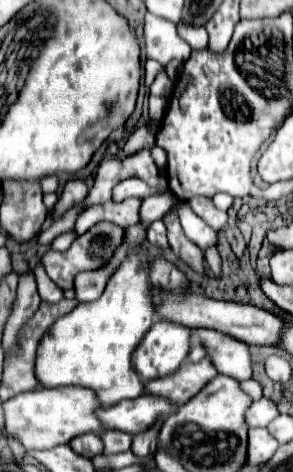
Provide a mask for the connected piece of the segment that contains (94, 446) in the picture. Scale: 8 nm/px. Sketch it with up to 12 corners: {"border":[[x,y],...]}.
{"border":[[75,436],[71,450],[83,456],[101,452],[99,436]]}

